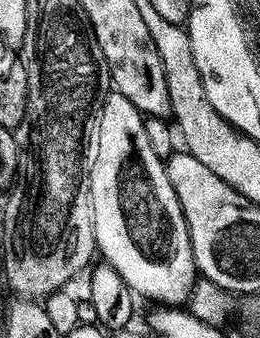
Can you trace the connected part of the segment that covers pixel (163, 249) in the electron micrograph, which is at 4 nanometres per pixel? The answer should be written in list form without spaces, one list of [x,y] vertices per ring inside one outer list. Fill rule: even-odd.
[[[115,91],[109,93],[109,97],[107,94],[103,98],[98,109],[98,124],[94,129],[96,150],[92,153],[92,170],[86,180],[89,195],[94,201],[94,227],[99,256],[114,267],[118,275],[122,275],[133,294],[141,298],[149,297],[152,300],[150,302],[161,306],[187,306],[193,296],[192,288],[198,280],[198,272],[190,227],[187,226],[182,203],[170,183],[165,158],[154,155],[154,147],[150,147],[144,126],[146,117],[122,94]]]

